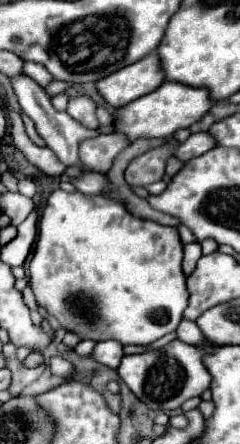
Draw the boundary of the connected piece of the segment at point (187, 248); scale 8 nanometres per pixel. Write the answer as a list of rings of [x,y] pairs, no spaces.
[[[200,243],[184,245],[184,263],[182,263],[182,267],[184,267],[184,273],[186,273],[186,275],[190,275],[190,273],[194,271],[196,261],[200,259],[200,255],[202,255],[202,251],[200,251]]]

